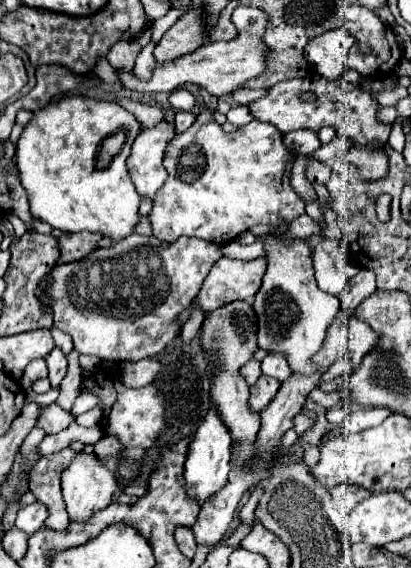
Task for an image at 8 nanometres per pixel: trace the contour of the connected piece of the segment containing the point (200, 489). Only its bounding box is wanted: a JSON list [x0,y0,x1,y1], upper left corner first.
[185,408,231,504]

